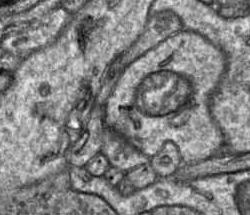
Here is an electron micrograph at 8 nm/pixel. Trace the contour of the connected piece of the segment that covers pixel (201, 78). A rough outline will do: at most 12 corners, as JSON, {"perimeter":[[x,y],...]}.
{"perimeter":[[182,29],[123,71],[104,123],[183,164],[224,135],[223,52]]}

